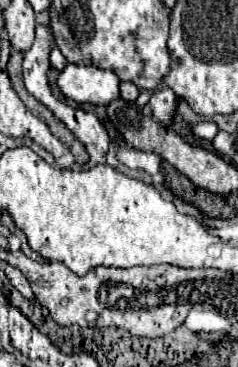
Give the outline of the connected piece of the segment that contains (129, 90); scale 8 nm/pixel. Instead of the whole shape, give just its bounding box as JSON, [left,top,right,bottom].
[120,82,140,102]

